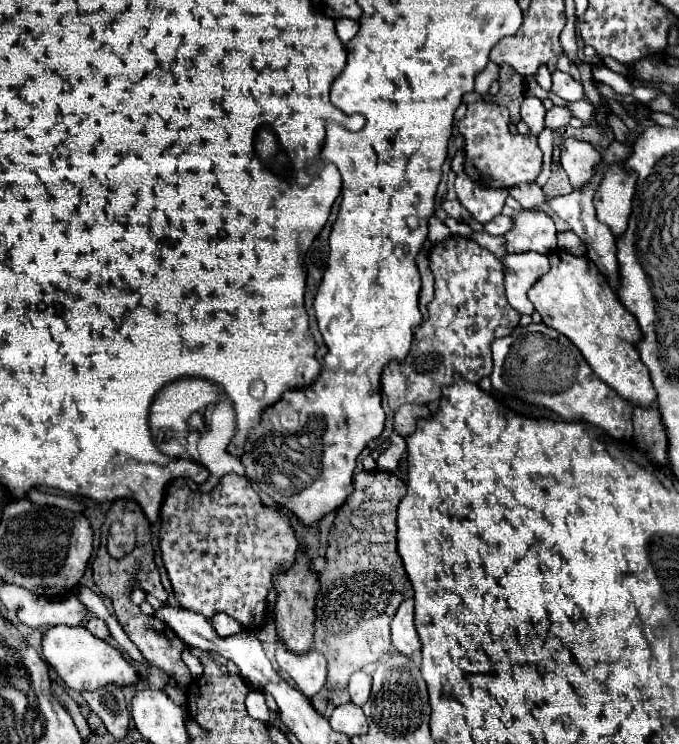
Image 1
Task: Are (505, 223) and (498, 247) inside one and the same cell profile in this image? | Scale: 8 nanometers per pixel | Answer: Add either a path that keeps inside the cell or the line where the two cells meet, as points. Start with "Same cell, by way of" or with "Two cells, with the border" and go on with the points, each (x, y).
Two cells, with the border (484, 231), (487, 232), (487, 234), (492, 234), (493, 236), (504, 236)

